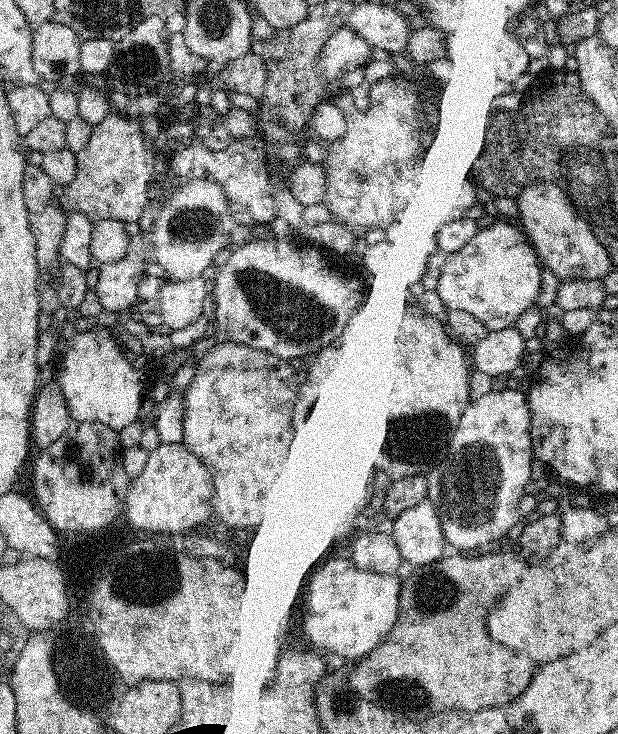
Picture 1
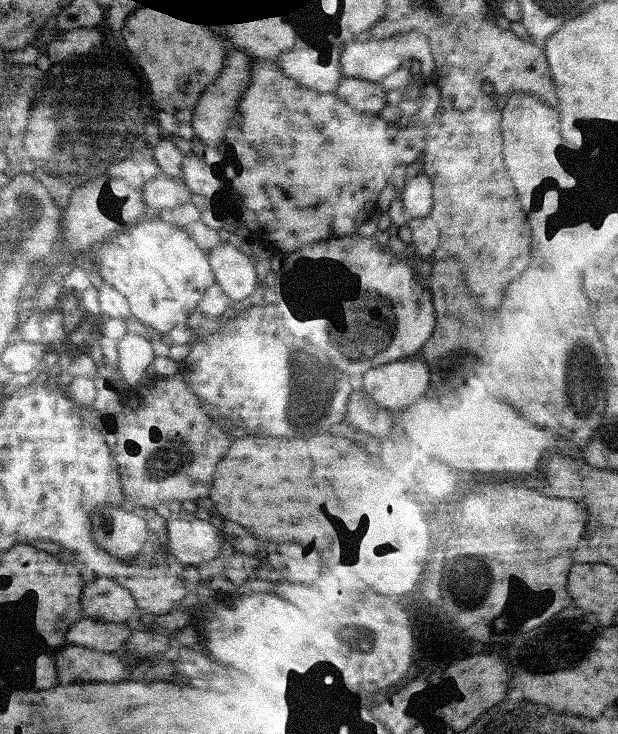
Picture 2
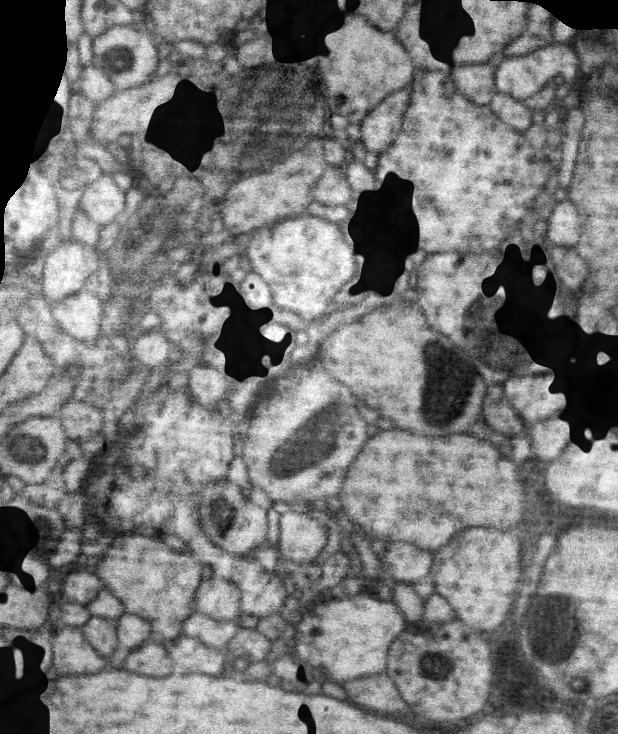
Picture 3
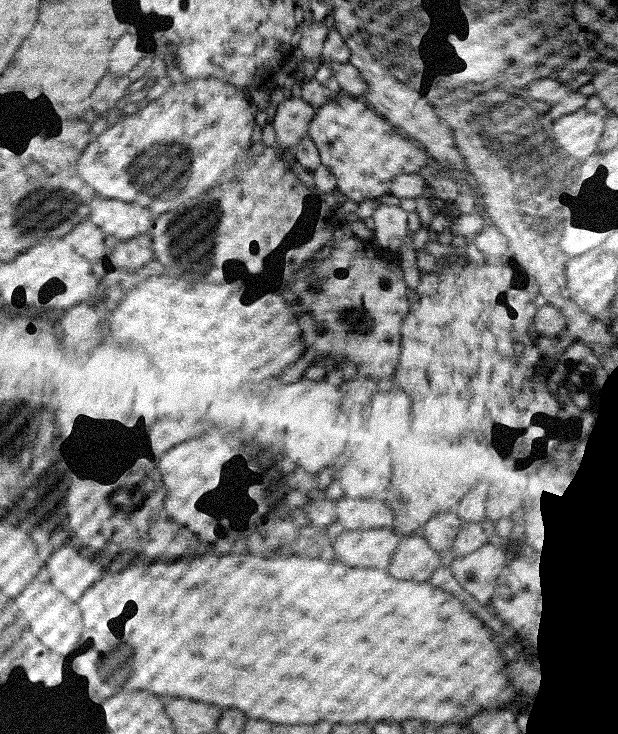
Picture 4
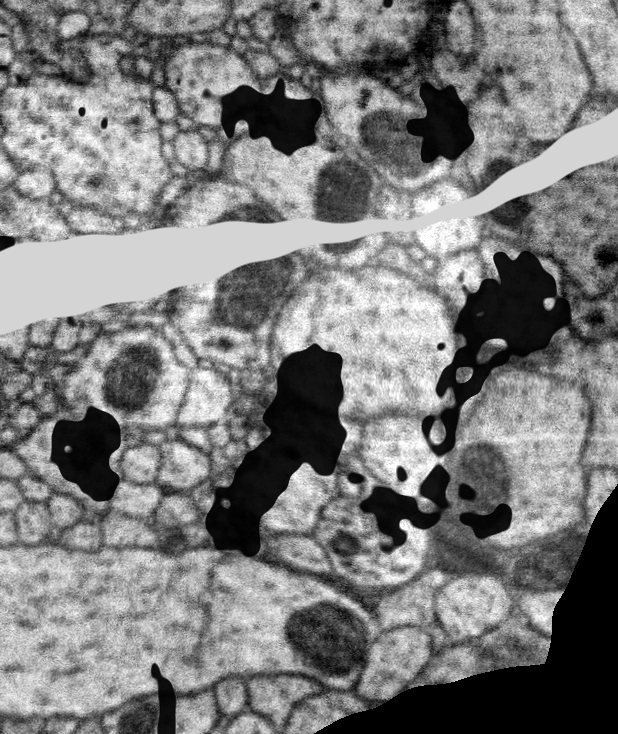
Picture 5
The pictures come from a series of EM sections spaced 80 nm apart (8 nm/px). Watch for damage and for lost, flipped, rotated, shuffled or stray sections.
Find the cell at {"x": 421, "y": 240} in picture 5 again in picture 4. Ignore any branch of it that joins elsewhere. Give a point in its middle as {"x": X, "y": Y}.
{"x": 120, "y": 221}

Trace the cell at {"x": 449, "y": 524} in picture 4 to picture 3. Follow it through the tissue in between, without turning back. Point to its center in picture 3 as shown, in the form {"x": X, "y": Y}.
{"x": 133, "y": 630}

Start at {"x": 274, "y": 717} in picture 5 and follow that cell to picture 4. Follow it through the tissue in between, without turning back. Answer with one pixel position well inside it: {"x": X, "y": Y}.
{"x": 193, "y": 720}

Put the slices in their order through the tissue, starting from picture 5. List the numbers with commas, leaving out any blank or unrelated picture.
5, 1, 3, 2, 4

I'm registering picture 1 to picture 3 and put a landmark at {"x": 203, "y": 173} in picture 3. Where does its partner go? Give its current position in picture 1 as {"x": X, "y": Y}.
{"x": 560, "y": 155}

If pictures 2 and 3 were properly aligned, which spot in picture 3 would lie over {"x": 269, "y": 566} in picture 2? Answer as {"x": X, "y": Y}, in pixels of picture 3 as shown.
{"x": 375, "y": 562}

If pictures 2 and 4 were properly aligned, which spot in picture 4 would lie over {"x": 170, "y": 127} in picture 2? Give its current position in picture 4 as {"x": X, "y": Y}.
{"x": 330, "y": 10}

